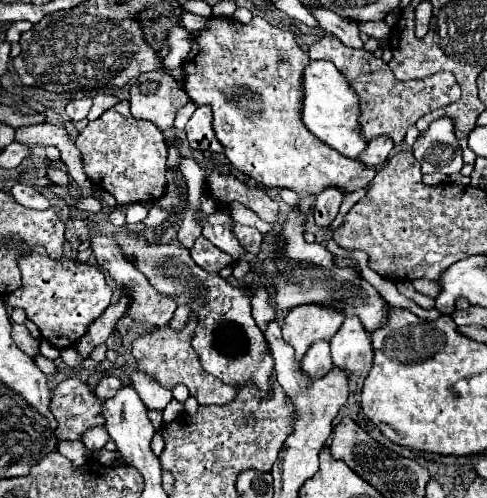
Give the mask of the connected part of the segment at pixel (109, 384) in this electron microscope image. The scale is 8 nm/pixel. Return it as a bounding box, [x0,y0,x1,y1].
[93,376,121,398]

